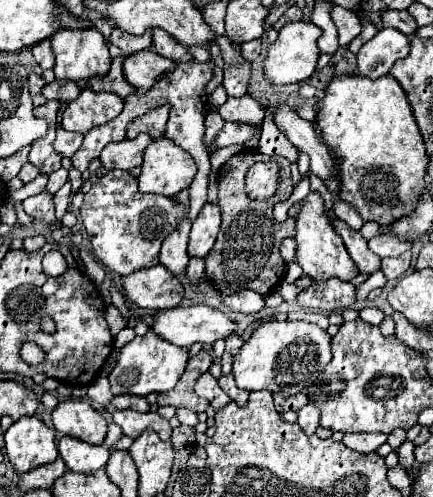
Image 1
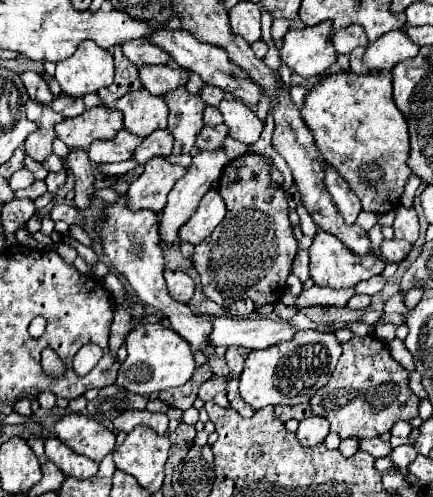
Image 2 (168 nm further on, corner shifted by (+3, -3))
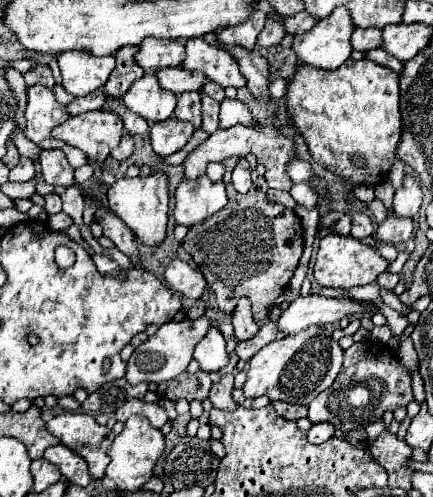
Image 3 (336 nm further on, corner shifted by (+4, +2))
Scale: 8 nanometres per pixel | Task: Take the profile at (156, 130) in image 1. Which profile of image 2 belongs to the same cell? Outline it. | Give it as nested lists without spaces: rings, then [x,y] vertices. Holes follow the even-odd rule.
[[[146,89],[124,95],[116,103],[116,109],[124,113],[124,129],[140,137],[168,125],[168,105],[162,97],[150,95]]]

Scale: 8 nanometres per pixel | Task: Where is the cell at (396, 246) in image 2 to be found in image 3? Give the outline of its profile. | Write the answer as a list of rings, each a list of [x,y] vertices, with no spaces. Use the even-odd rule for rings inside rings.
[[[391,214],[383,224],[379,224],[375,238],[379,242],[399,246],[409,240],[411,232],[413,232],[413,220],[397,220],[397,216]]]

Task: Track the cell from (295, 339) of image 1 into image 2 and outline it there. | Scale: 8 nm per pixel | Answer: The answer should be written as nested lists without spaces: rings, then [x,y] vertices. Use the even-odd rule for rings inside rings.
[[[300,331],[292,341],[268,347],[264,351],[252,351],[244,363],[240,375],[240,395],[254,409],[266,405],[298,405],[308,403],[318,389],[322,389],[340,359],[342,347],[332,333]]]

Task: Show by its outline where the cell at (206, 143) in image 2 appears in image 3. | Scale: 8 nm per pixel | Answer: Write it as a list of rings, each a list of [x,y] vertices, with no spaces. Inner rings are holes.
[[[183,92],[179,96],[175,108],[177,120],[187,120],[193,124],[195,130],[201,130],[201,94],[199,92]]]

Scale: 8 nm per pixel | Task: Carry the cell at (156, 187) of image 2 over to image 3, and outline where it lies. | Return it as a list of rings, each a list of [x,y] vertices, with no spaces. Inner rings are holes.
[[[151,172],[149,176],[137,178],[121,178],[107,192],[109,208],[117,212],[117,216],[137,234],[137,238],[155,246],[165,238],[167,228],[167,202],[169,202],[169,178],[165,172]]]

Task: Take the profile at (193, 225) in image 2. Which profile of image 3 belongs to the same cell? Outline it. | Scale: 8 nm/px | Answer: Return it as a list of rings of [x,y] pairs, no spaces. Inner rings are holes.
[[[207,176],[199,180],[183,180],[175,192],[175,220],[181,226],[195,226],[227,204],[225,184],[211,182]]]

